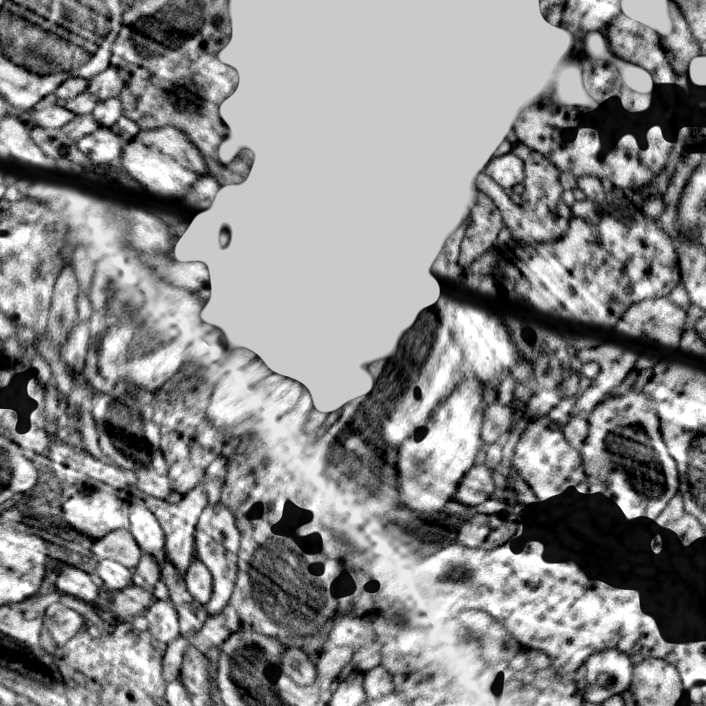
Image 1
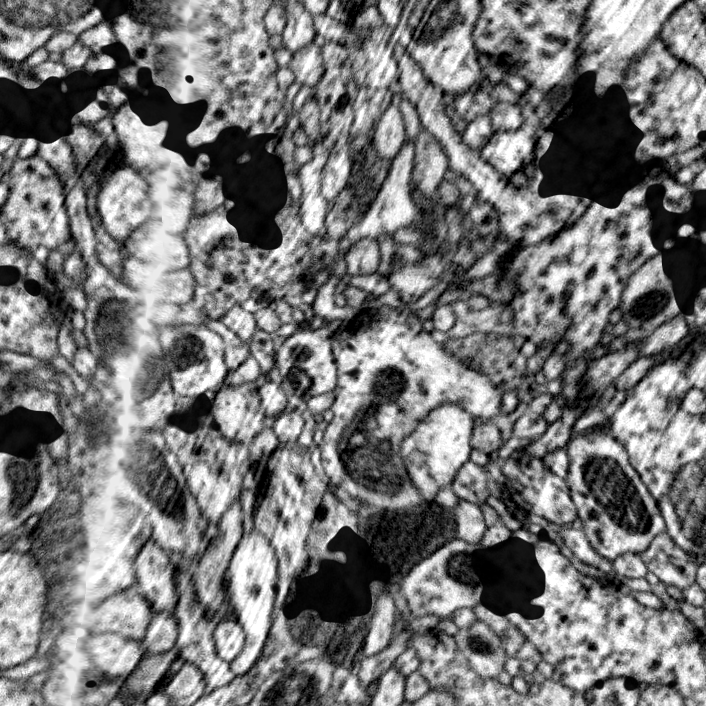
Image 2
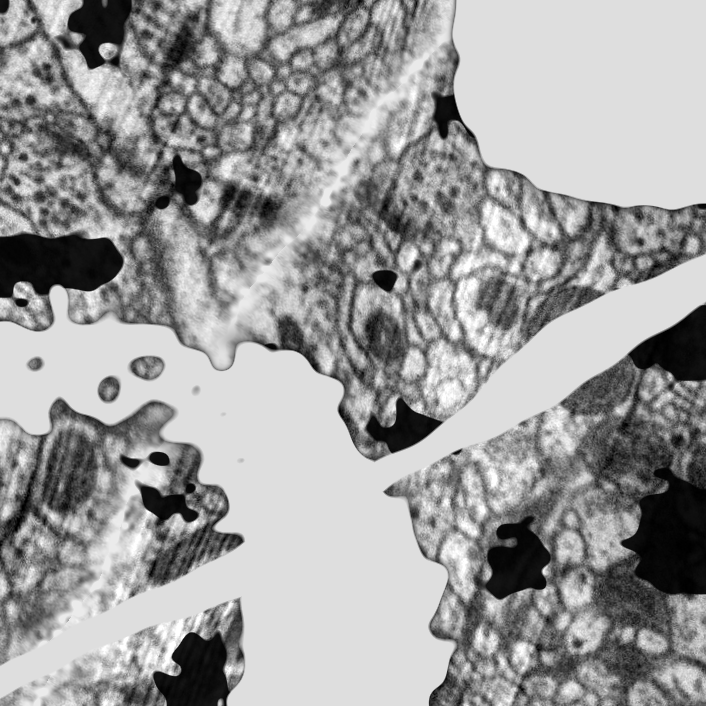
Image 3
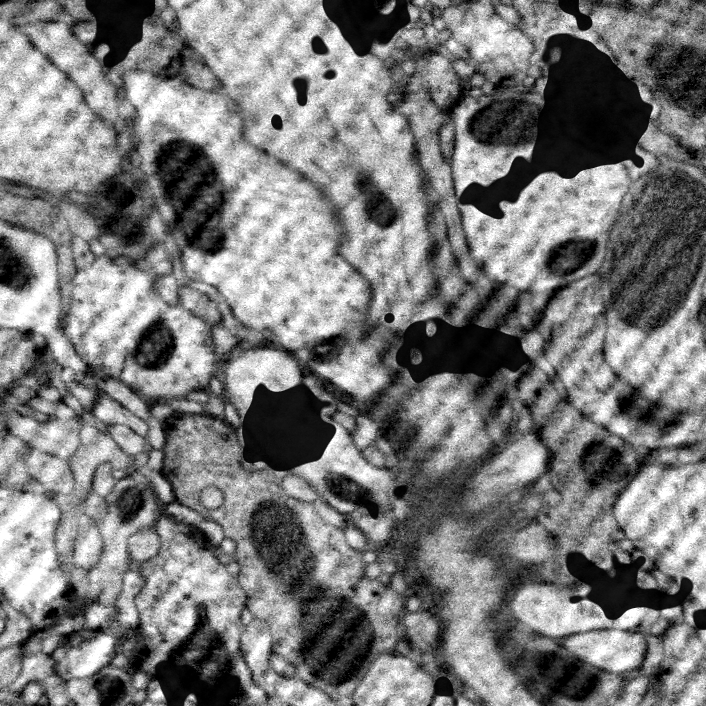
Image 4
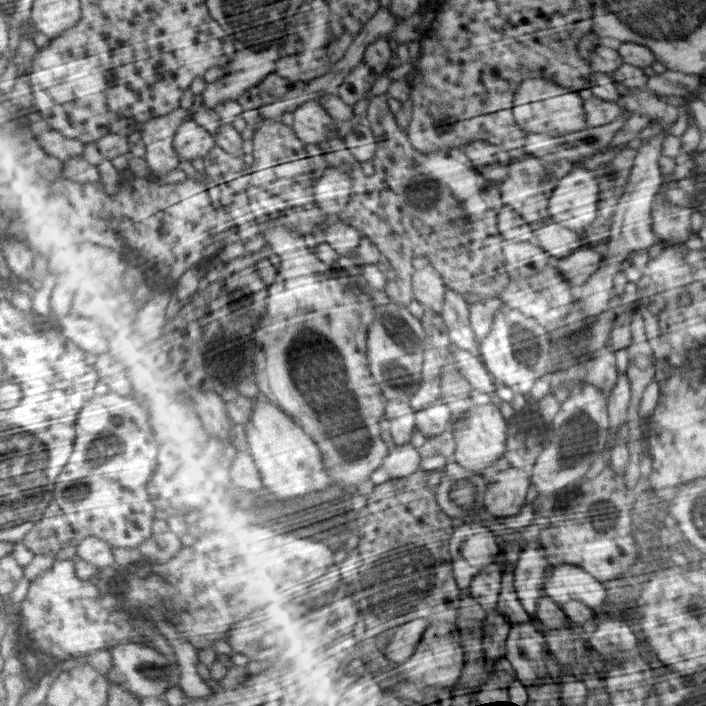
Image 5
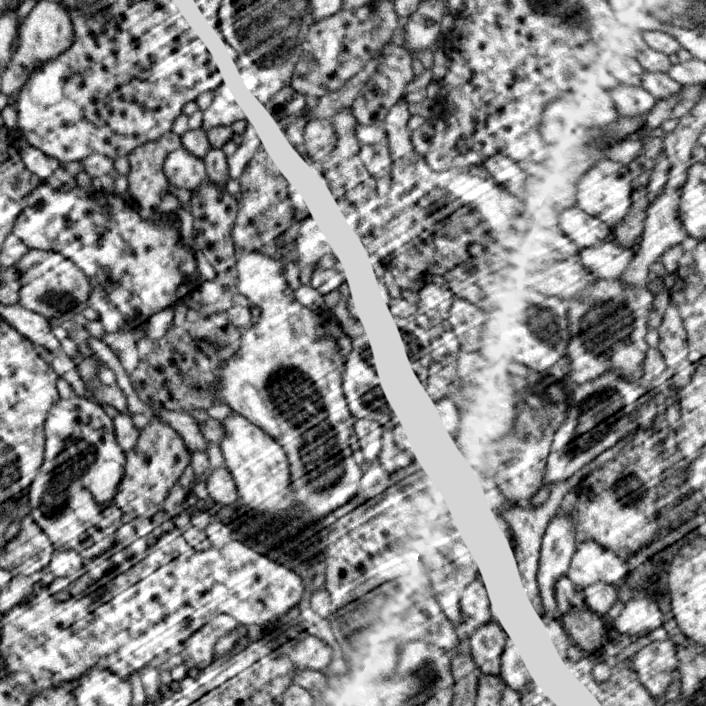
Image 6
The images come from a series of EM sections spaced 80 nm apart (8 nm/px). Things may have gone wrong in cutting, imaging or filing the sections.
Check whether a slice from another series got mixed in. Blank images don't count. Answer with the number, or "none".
4

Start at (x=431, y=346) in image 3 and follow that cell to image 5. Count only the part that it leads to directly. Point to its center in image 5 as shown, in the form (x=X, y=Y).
(x=481, y=438)

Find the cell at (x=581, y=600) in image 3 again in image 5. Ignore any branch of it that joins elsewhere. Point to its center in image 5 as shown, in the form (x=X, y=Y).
(x=569, y=582)

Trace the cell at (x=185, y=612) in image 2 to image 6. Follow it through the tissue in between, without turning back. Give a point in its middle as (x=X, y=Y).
(x=488, y=643)

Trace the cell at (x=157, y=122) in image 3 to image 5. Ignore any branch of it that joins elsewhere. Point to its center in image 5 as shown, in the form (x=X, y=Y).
(x=192, y=142)

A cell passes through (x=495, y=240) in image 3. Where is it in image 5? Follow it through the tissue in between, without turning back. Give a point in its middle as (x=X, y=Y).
(x=522, y=259)

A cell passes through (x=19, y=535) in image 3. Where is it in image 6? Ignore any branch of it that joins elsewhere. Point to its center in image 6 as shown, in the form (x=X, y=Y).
(x=31, y=552)

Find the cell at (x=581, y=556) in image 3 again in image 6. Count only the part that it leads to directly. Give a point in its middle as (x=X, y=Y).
(x=559, y=543)

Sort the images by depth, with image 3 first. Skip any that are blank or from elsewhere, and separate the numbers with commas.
3, 2, 1, 6, 5

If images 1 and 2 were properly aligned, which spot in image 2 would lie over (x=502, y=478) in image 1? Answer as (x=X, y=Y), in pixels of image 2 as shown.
(x=487, y=483)

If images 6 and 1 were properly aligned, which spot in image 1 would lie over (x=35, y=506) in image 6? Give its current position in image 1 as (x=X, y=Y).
(x=666, y=486)

